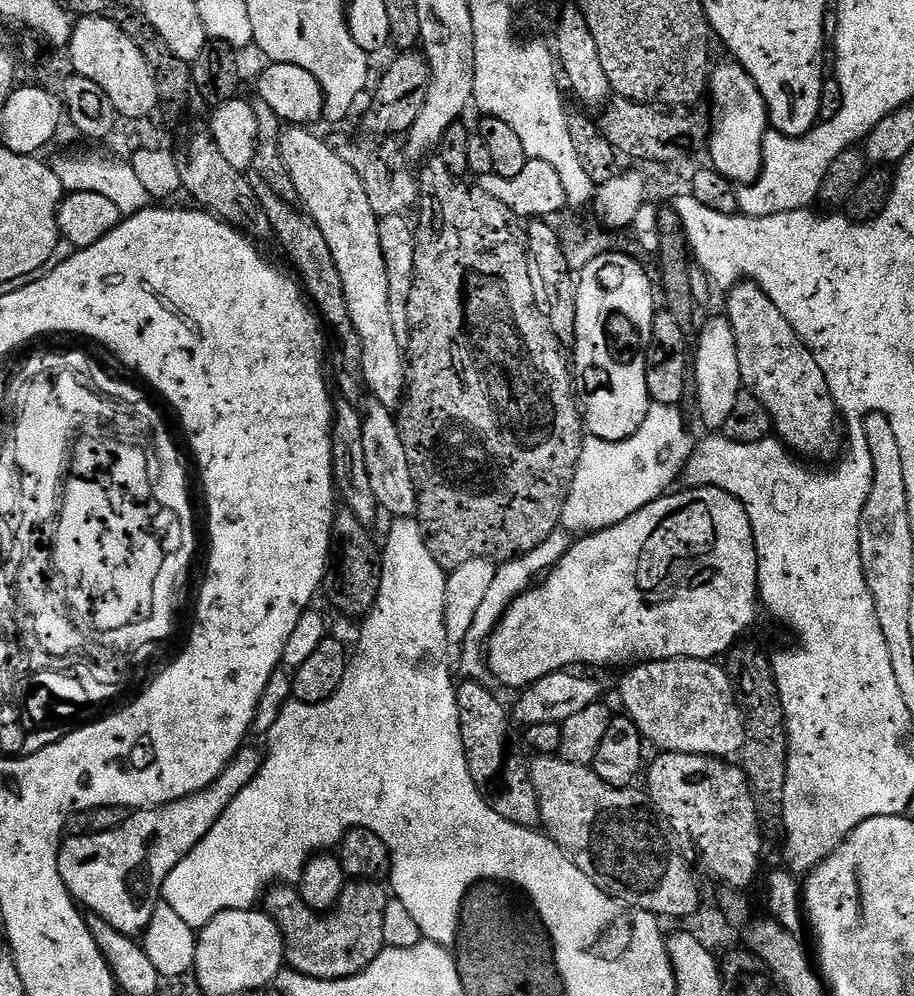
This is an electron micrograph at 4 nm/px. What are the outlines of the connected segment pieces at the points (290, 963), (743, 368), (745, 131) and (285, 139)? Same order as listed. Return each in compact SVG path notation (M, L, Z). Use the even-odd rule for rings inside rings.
M370 880L345 883L336 907L323 914L310 910L295 887L281 883L269 887L262 897L262 908L276 921L284 935L287 967L319 980L341 980L366 970L366 966L370 966L370 962L385 949L382 926L390 892L384 886Z
M738 283L727 289L726 296L728 296L726 315L734 330L741 385L747 391L752 392L754 398L762 402L762 406L766 406L766 410L772 415L775 435L797 457L807 458L812 462L832 459L835 461L841 455L839 452L840 444L842 448L842 436L840 440L839 428L842 428L842 416L836 411L836 403L830 394L830 386L826 386L826 374L822 374L818 362L814 362L814 354L810 354L808 347L800 341L798 334L790 326L790 322L782 318L782 310L778 310L778 306L774 306L774 302L766 298L766 294L757 284Z
M728 58L725 64L720 64L711 69L710 72L710 100L712 96L712 108L710 107L710 119L712 131L708 137L706 153L710 159L711 167L717 168L727 180L735 182L737 185L751 184L760 175L764 159L762 158L762 146L764 145L764 135L770 130L768 122L768 107L762 98L762 92L750 74L735 59Z
M285 127L280 134L280 153L282 162L286 162L286 170L290 170L290 178L294 178L298 198L302 198L310 218L318 222L318 230L322 230L326 243L330 245L330 254L334 254L334 266L338 266L338 274L346 290L346 306L350 306L350 318L362 338L362 374L365 389L375 403L386 406L389 410L399 409L406 387L406 356L402 351L401 340L394 334L394 325L390 319L386 262L382 259L382 242L378 242L380 221L370 206L370 198L366 198L366 186L362 186L362 178L358 178L354 166L349 166L345 160L338 158L331 143L315 136L307 127Z

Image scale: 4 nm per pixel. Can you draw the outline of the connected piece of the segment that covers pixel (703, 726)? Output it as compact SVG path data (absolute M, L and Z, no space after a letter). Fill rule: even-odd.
M651 660L649 664L629 667L620 680L623 711L638 726L641 736L660 752L681 752L695 756L732 758L744 742L743 714L733 688L732 678L719 663L710 660Z

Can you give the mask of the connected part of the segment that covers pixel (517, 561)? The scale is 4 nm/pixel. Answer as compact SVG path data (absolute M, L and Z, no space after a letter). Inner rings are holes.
M557 530L542 542L542 546L534 546L521 556L513 556L511 560L505 560L497 567L494 574L494 583L490 585L480 607L474 613L474 622L466 634L464 643L458 652L458 669L464 680L478 680L481 682L489 679L488 661L486 659L486 645L492 636L492 632L500 624L500 619L506 610L521 594L537 583L538 578L555 568L558 561L568 553L568 547L574 543L573 537L563 530ZM461 651L461 652L460 652Z

